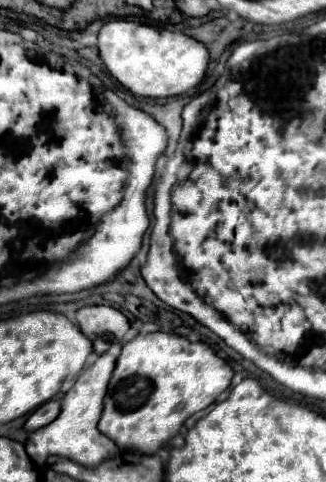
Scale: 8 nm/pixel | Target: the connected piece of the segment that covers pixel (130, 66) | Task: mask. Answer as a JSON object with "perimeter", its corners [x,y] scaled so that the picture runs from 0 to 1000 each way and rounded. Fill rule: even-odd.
{"perimeter":[[[353,37],[304,62],[304,116],[322,141],[414,199],[518,203],[617,174],[641,137],[641,104],[623,87],[506,58]]]}

